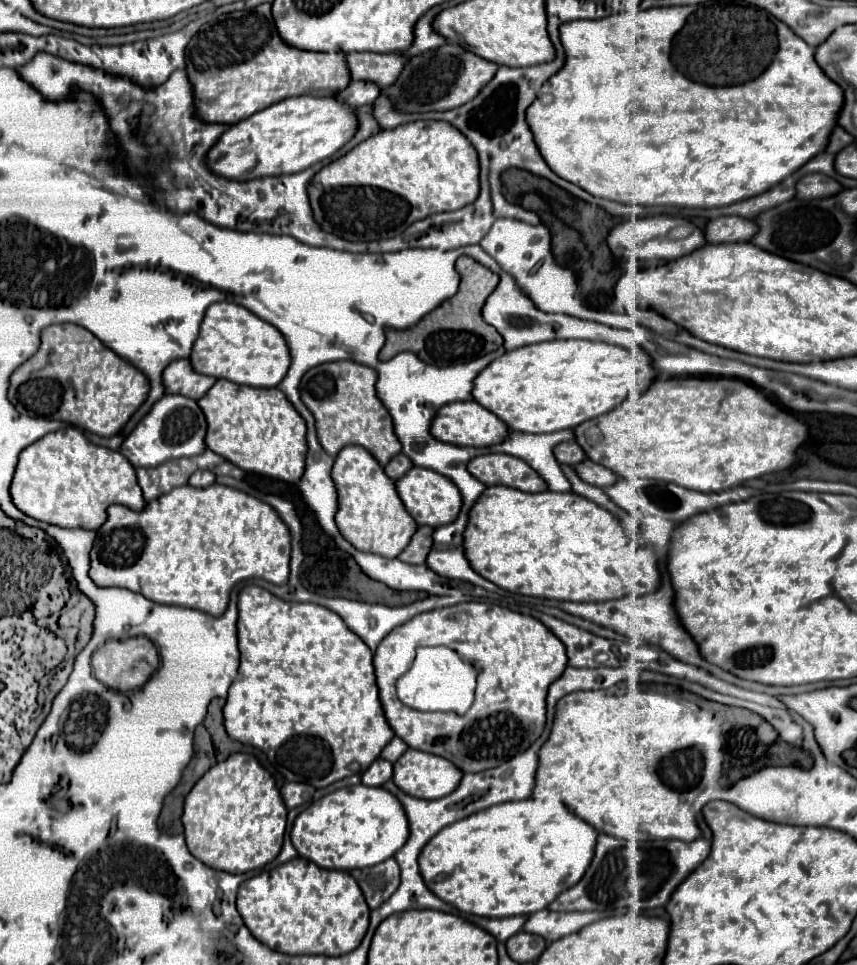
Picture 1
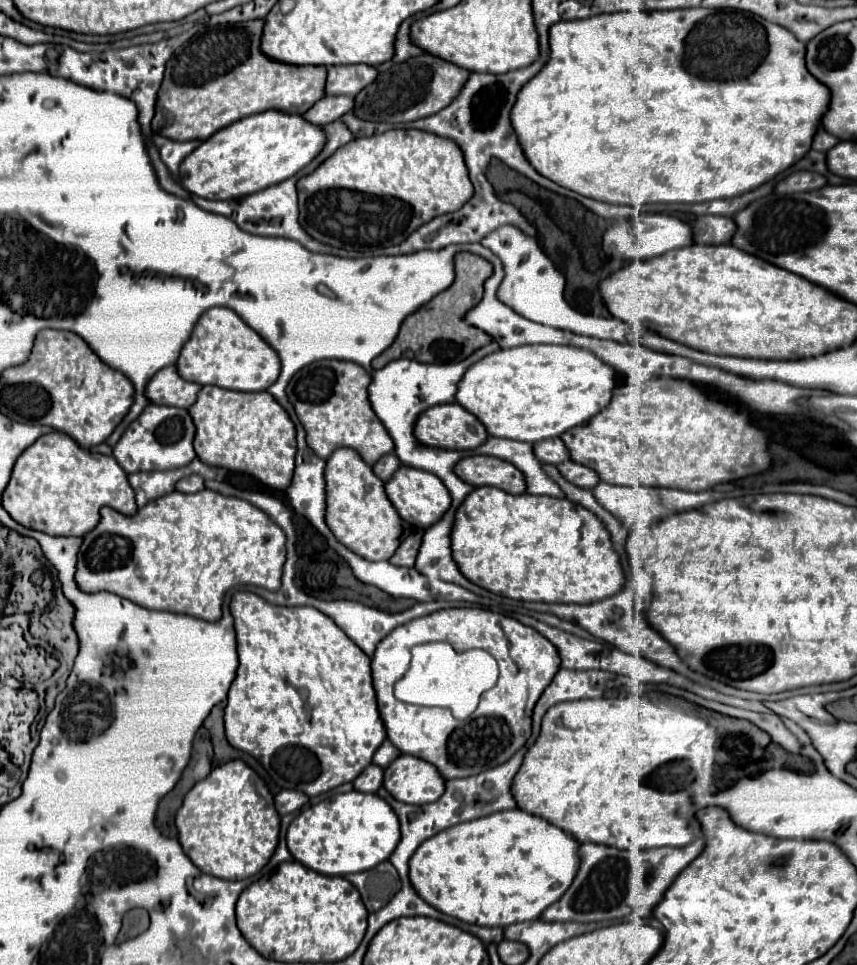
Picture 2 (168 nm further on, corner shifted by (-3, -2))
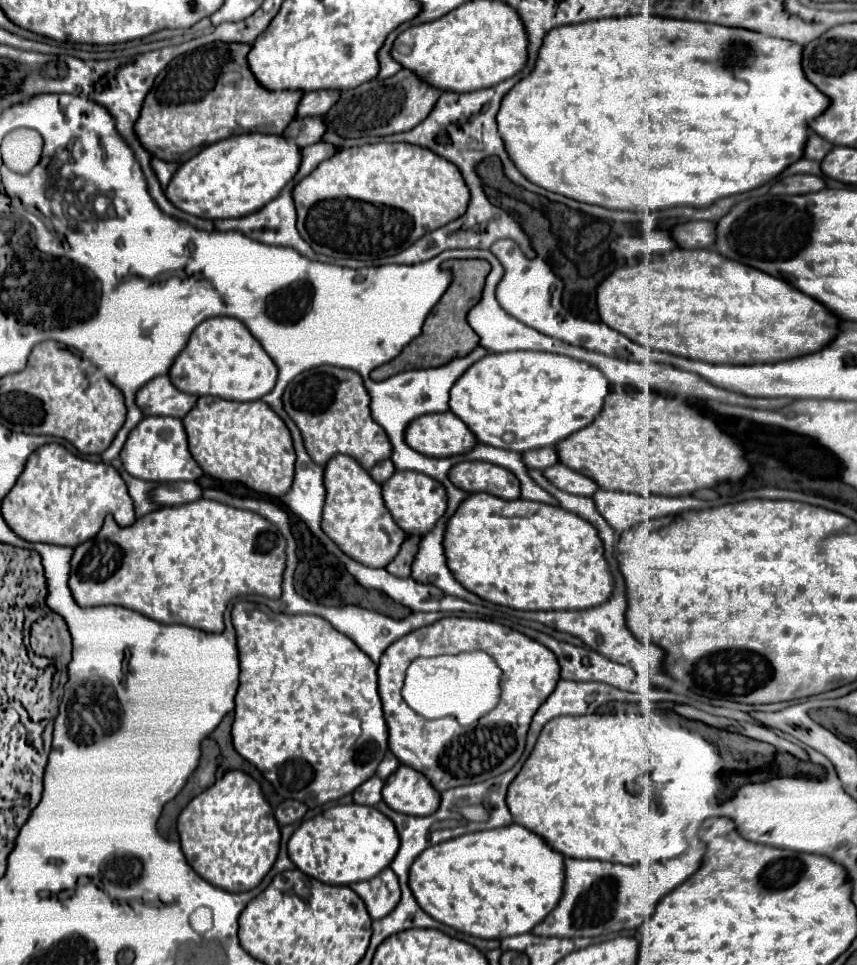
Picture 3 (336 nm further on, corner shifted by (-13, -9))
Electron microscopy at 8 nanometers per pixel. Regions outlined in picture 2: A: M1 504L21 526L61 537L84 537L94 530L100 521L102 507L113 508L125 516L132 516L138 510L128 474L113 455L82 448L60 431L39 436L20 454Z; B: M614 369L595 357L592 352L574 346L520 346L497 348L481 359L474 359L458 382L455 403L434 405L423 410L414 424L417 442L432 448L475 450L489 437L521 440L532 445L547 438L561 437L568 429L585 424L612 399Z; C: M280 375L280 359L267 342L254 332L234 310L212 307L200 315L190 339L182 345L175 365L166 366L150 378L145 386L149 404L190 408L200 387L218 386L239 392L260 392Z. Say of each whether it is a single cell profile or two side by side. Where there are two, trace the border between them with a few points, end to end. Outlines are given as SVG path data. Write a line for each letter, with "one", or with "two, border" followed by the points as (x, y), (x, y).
A: one
B: two, border (455, 403), (459, 403), (469, 411), (479, 421), (489, 436)
C: two, border (175, 365), (176, 371), (185, 380), (193, 381), (200, 386)

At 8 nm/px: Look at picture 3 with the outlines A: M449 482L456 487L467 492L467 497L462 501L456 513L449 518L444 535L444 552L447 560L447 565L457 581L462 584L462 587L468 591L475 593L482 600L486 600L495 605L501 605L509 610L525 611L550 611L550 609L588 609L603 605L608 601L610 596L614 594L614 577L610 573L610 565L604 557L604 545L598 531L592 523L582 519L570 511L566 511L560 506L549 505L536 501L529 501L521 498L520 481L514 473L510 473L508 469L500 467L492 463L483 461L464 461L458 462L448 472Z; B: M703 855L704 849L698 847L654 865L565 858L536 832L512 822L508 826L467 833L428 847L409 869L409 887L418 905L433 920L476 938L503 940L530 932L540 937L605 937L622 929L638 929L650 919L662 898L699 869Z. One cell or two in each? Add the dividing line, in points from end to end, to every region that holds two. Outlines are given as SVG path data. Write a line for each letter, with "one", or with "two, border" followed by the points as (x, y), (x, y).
A: two, border (467, 494), (483, 491), (495, 494), (501, 498), (520, 498)
B: two, border (565, 858), (565, 881), (562, 896), (550, 912), (530, 931)

